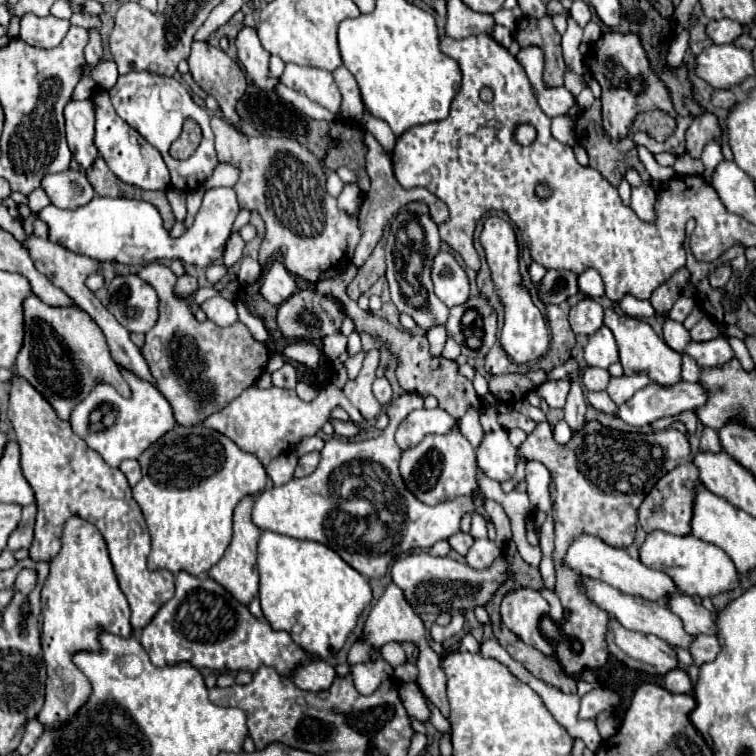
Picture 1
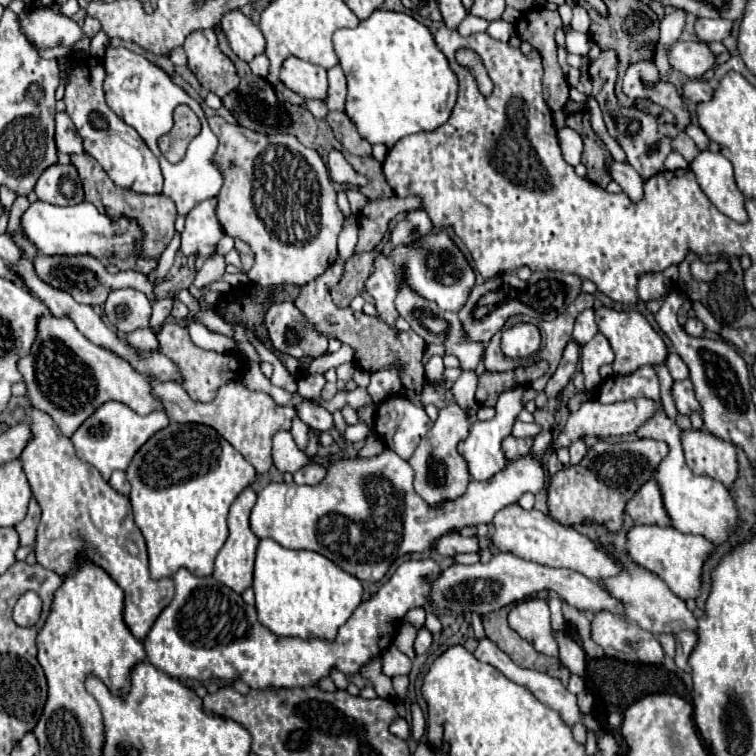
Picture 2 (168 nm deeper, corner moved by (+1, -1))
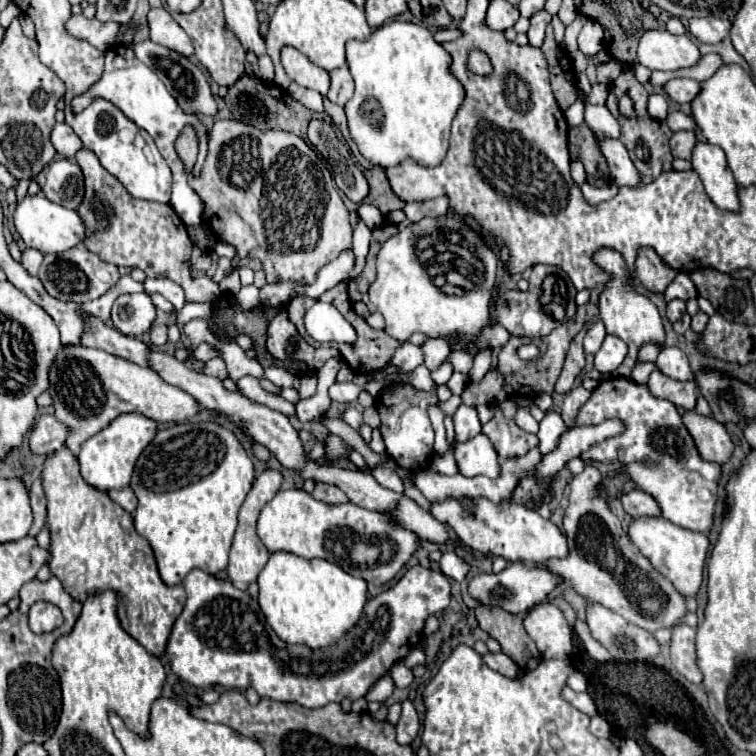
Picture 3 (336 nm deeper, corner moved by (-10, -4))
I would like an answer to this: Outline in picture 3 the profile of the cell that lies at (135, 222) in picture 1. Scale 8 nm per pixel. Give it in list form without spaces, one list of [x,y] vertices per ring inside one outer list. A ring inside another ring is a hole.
[[[27,196],[23,202],[17,204],[15,212],[15,226],[19,236],[23,238],[27,248],[35,248],[43,254],[61,254],[69,248],[75,248],[85,238],[85,224],[75,210],[63,208],[59,204],[49,202],[45,196]]]

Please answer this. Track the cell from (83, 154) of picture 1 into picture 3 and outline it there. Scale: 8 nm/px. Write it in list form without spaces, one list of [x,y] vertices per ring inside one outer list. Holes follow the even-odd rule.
[[[65,122],[63,124],[55,124],[55,128],[51,132],[51,140],[55,144],[55,150],[59,154],[63,154],[65,158],[73,158],[83,148],[83,142],[79,140],[79,136]]]

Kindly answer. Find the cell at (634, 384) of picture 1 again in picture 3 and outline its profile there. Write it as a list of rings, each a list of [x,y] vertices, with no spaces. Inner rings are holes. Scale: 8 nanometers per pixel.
[[[611,376],[599,382],[599,386],[593,390],[591,398],[577,416],[577,424],[599,424],[607,418],[621,418],[625,422],[625,432],[595,444],[595,448],[589,448],[581,458],[585,462],[619,460],[623,466],[627,466],[627,472],[637,488],[659,500],[663,518],[681,528],[709,534],[717,504],[721,466],[699,458],[695,442],[687,432],[677,406],[669,400],[653,396],[643,384],[629,378]]]

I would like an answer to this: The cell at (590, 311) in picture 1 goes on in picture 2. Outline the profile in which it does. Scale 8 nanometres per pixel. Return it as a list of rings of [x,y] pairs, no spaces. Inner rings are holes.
[[[594,309],[582,311],[578,315],[578,319],[576,319],[576,325],[574,325],[574,339],[576,339],[576,343],[582,347],[596,333],[598,333],[598,327],[596,327],[596,321],[594,321]]]

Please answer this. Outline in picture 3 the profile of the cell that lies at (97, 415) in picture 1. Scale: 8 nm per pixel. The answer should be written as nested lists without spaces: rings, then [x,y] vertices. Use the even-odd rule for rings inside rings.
[[[141,414],[117,416],[107,428],[103,428],[101,432],[97,432],[95,436],[91,436],[89,440],[83,442],[81,452],[77,456],[83,478],[91,486],[105,490],[105,492],[125,488],[131,480],[137,458],[141,456],[143,448],[147,448],[147,444],[151,444],[155,434],[157,434],[157,422],[147,416],[141,416]]]

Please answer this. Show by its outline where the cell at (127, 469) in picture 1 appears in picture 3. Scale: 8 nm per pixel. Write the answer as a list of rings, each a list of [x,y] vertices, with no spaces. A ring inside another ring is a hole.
[[[127,486],[127,488],[121,488],[121,490],[111,490],[109,492],[109,496],[119,504],[119,506],[123,506],[127,512],[135,512],[135,508],[137,508],[137,498],[135,498],[135,494],[133,494],[133,490]]]

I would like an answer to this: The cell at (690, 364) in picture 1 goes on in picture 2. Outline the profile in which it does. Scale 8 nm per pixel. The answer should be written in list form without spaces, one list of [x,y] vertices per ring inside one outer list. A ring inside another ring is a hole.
[[[670,351],[670,353],[668,353],[668,357],[666,357],[664,365],[668,367],[668,371],[670,371],[670,375],[672,375],[672,379],[674,379],[674,381],[688,379],[688,367],[686,367],[686,363],[684,363],[684,361],[674,353],[674,351]]]

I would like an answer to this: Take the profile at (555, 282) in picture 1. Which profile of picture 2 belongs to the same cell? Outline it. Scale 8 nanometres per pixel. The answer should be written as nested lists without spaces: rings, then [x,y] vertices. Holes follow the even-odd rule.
[[[534,271],[528,281],[520,281],[514,273],[502,273],[482,285],[476,285],[458,315],[470,339],[488,343],[492,335],[500,331],[512,315],[530,315],[538,321],[556,319],[578,297],[580,283],[582,281],[576,275],[566,275],[558,271]]]

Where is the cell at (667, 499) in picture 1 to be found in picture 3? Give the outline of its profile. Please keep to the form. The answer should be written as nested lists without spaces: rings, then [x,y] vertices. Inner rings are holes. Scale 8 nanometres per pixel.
[[[635,488],[629,494],[621,496],[621,502],[623,502],[623,508],[627,510],[627,514],[631,514],[633,518],[661,516],[661,508],[659,508],[657,500],[651,494],[639,490],[639,488]]]

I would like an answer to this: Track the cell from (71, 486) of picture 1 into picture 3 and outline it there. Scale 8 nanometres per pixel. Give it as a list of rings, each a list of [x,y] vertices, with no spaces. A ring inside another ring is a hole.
[[[63,446],[53,454],[47,454],[43,462],[41,480],[47,496],[47,526],[51,532],[51,548],[49,548],[51,572],[61,580],[63,588],[79,602],[83,602],[91,594],[99,594],[99,590],[101,592],[117,590],[129,608],[129,620],[131,620],[129,634],[141,646],[145,646],[145,650],[151,652],[153,656],[163,656],[171,626],[185,606],[185,590],[181,586],[171,588],[161,580],[153,550],[149,542],[135,532],[133,516],[127,510],[123,510],[119,504],[115,504],[107,492],[83,480],[79,472],[79,460],[67,446]]]

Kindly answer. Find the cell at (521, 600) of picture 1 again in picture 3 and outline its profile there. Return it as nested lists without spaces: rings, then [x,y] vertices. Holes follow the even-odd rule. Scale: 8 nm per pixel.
[[[543,602],[531,608],[523,620],[523,626],[543,658],[561,658],[571,654],[573,634],[565,616],[555,604]]]

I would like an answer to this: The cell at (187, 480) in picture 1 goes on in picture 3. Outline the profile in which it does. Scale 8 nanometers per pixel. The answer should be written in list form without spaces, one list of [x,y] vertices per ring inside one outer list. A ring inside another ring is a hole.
[[[183,422],[183,424],[175,424],[171,428],[165,428],[165,430],[159,430],[155,440],[143,450],[143,454],[139,456],[137,464],[135,464],[135,472],[133,472],[133,478],[131,478],[131,488],[135,492],[135,496],[139,498],[139,504],[137,504],[137,510],[133,514],[133,520],[135,520],[135,530],[149,540],[153,552],[155,552],[155,558],[157,558],[157,566],[159,566],[159,574],[163,578],[163,582],[167,586],[177,586],[181,584],[181,580],[193,570],[193,568],[199,568],[207,574],[217,574],[221,570],[227,568],[227,556],[229,556],[229,550],[231,550],[231,542],[233,542],[233,536],[235,536],[235,528],[237,528],[237,512],[239,512],[239,506],[243,504],[247,492],[251,490],[253,486],[253,480],[255,480],[255,470],[253,470],[253,462],[251,458],[247,456],[245,448],[241,446],[241,442],[237,440],[237,436],[227,430],[225,426],[217,424],[217,422]]]

